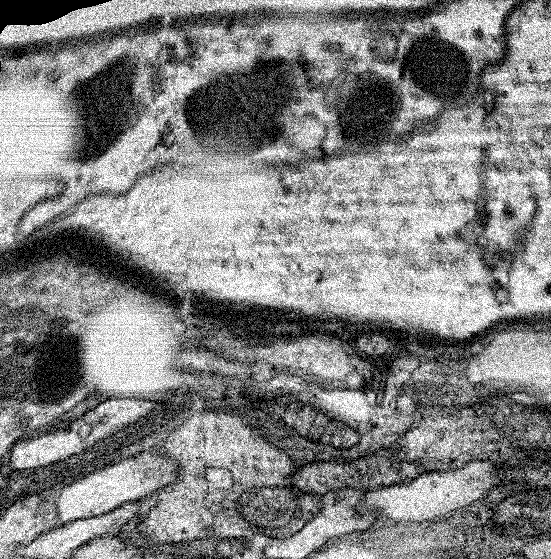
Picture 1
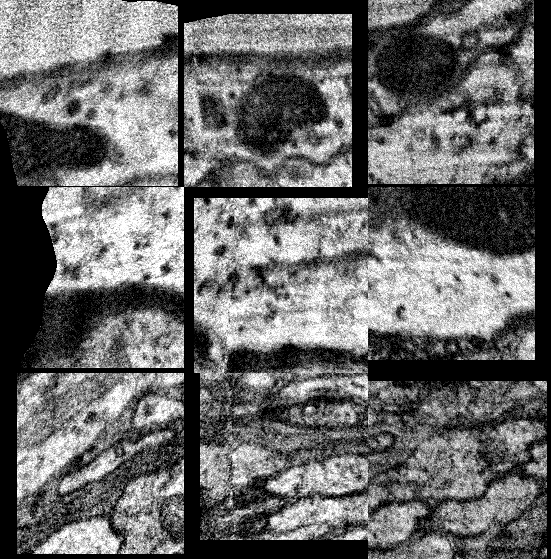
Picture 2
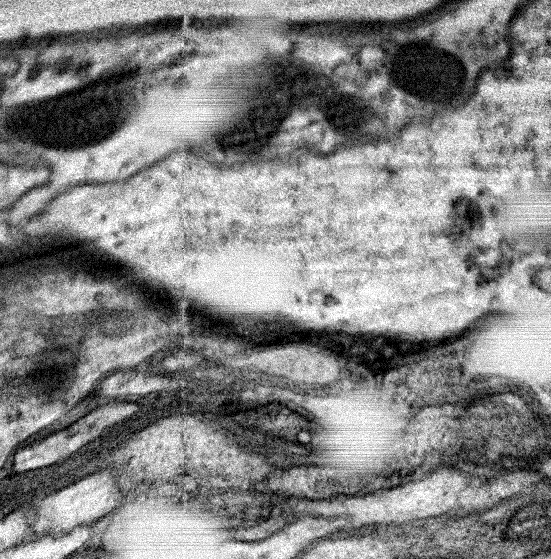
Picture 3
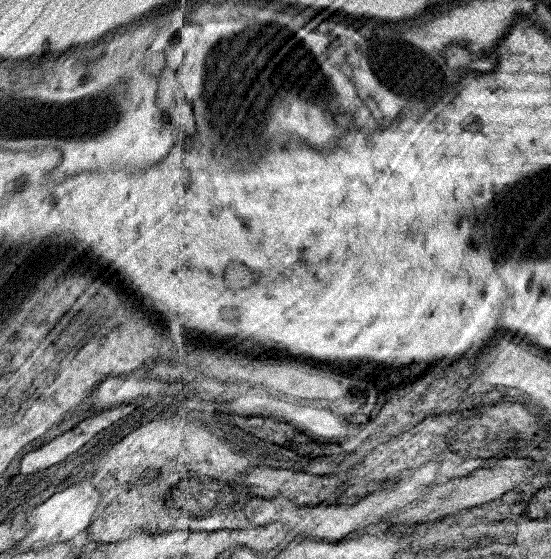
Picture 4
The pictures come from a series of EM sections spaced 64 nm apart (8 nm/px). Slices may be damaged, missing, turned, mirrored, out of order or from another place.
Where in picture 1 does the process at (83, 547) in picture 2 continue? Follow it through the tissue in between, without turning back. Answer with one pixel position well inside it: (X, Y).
(134, 478)

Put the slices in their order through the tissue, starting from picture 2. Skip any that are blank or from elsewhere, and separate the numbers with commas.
2, 4, 3, 1

